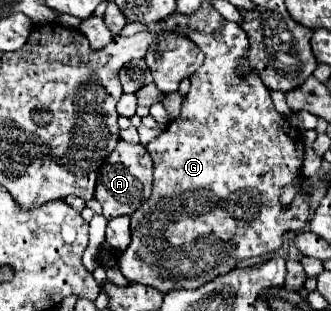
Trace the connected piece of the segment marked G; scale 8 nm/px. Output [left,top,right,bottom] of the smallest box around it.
[118,22,310,294]

